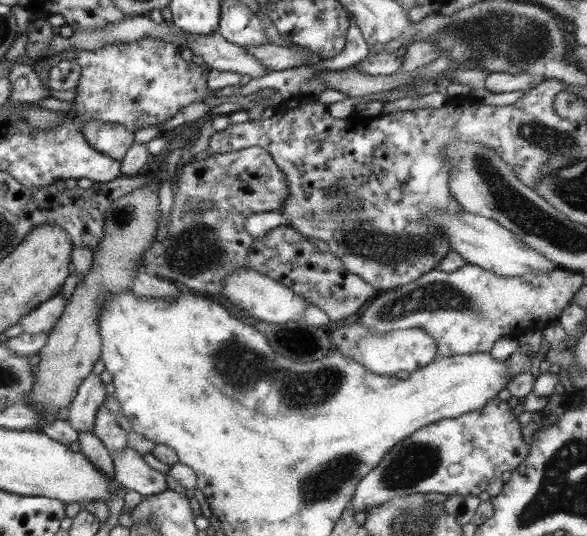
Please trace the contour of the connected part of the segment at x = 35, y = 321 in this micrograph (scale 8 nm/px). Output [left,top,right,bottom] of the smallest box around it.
[17,295,65,335]

